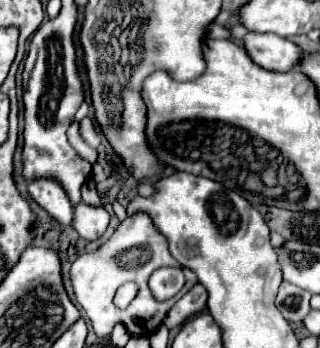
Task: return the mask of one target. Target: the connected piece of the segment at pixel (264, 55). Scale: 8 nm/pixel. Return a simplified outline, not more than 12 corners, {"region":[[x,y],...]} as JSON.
{"region":[[244,35],[248,57],[268,71],[288,71],[302,49],[280,35]]}

